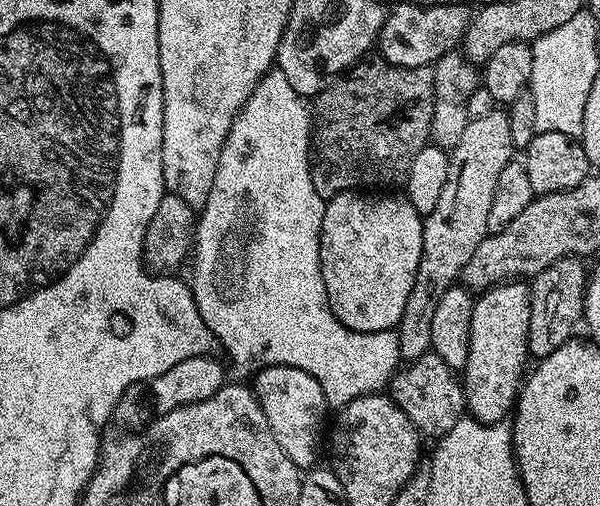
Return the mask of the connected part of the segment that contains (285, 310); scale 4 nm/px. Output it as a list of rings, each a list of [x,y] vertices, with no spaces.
[[[278,69],[268,71],[258,85],[253,89],[253,93],[249,97],[249,101],[242,109],[239,110],[238,117],[233,121],[233,125],[227,134],[225,145],[221,149],[221,157],[217,165],[217,173],[213,177],[213,189],[209,189],[209,197],[205,201],[205,205],[198,212],[197,226],[195,228],[195,238],[193,240],[193,263],[195,259],[195,280],[190,280],[189,286],[195,300],[197,301],[197,309],[201,313],[201,321],[205,321],[205,325],[209,325],[209,329],[214,333],[216,340],[227,350],[227,355],[239,367],[244,367],[250,373],[258,373],[264,371],[266,367],[276,367],[277,365],[285,365],[286,367],[296,367],[297,369],[305,369],[305,373],[309,373],[309,377],[317,377],[317,385],[321,385],[321,393],[325,393],[325,401],[328,408],[341,409],[345,405],[349,405],[349,401],[353,401],[362,395],[374,395],[382,392],[388,386],[392,375],[395,374],[397,368],[400,366],[401,360],[399,358],[399,336],[394,330],[378,331],[377,333],[361,333],[349,329],[345,325],[341,325],[341,321],[337,321],[337,317],[333,313],[333,309],[329,305],[329,297],[325,289],[325,281],[321,277],[321,257],[319,256],[319,238],[321,237],[321,221],[323,220],[323,208],[325,200],[319,196],[317,189],[313,189],[313,181],[311,180],[311,132],[313,130],[313,111],[309,106],[308,100],[297,93],[297,89],[293,89],[293,85],[289,85],[289,77],[285,77],[285,73]]]

